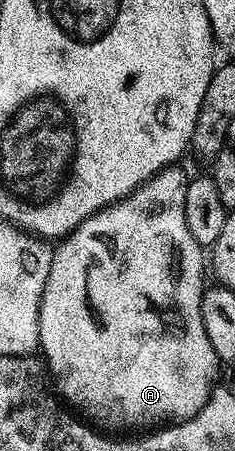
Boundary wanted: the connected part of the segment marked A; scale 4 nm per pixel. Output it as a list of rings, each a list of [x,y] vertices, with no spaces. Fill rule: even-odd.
[[[180,165],[165,167],[155,178],[148,179],[143,186],[136,188],[125,199],[120,199],[119,202],[105,208],[97,215],[92,215],[86,222],[76,227],[71,234],[64,237],[52,253],[50,273],[46,279],[46,289],[42,293],[40,302],[39,350],[42,352],[54,387],[54,382],[56,382],[55,390],[58,392],[59,398],[65,404],[75,408],[85,420],[91,421],[97,428],[107,429],[112,433],[128,433],[131,432],[128,431],[131,427],[152,429],[157,425],[182,423],[185,419],[194,417],[198,413],[198,409],[202,409],[209,392],[217,382],[218,360],[214,353],[214,345],[210,345],[210,337],[206,337],[206,329],[202,325],[202,309],[200,308],[206,290],[206,282],[204,283],[206,251],[198,241],[194,241],[194,237],[186,225],[186,189],[189,176],[184,175],[182,168],[183,166]]]

